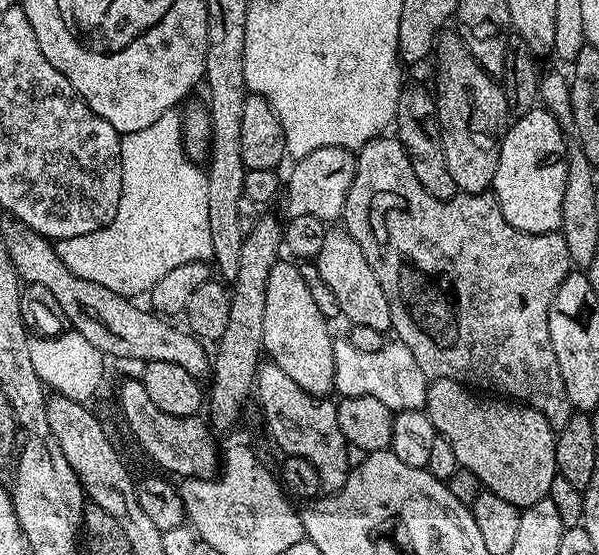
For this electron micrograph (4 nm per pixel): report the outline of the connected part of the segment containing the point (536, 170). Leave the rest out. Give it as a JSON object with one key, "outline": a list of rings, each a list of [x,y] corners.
{"outline":[[[542,106],[518,117],[504,131],[499,142],[499,161],[493,191],[501,206],[501,214],[505,222],[509,222],[509,226],[533,234],[554,232],[560,227],[569,145],[563,132],[564,125]]]}

